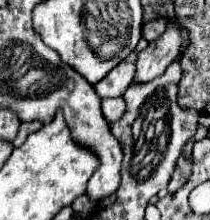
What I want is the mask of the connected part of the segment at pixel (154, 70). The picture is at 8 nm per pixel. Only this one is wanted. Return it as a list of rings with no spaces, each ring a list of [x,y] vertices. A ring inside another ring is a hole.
[[[171,23],[171,25],[167,25],[165,41],[157,39],[155,43],[149,43],[149,47],[137,55],[137,73],[135,73],[133,81],[147,83],[147,81],[163,75],[167,65],[175,61],[175,57],[179,53],[179,45],[181,45],[181,31],[175,23]]]

